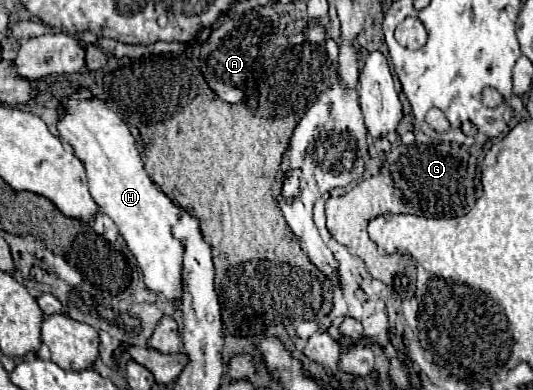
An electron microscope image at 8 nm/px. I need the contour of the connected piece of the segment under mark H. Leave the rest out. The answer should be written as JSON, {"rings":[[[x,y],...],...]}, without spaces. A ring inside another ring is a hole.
{"rings":[[[79,86],[61,108],[63,114],[57,122],[59,138],[67,140],[73,146],[77,158],[85,164],[91,196],[99,204],[101,212],[117,224],[129,250],[137,258],[145,288],[165,298],[167,302],[179,300],[183,286],[181,274],[185,246],[171,234],[171,228],[181,218],[183,208],[173,204],[161,192],[161,188],[151,182],[137,148],[137,140],[129,132],[129,126],[103,100],[95,98],[89,88]]]}

